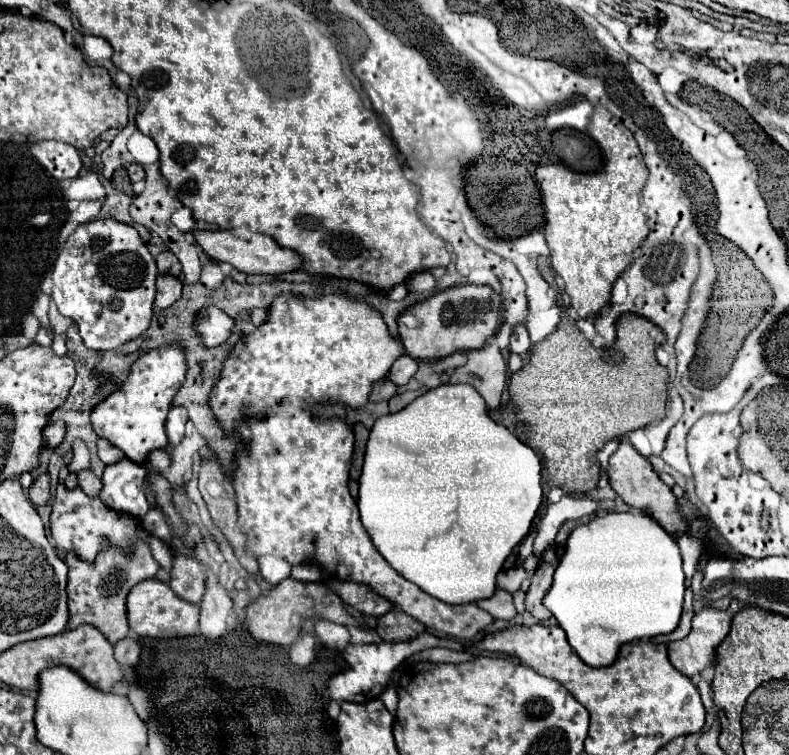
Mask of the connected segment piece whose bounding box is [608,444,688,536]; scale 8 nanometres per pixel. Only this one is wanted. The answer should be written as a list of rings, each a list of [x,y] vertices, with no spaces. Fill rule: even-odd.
[[[620,444],[620,448],[616,450],[616,454],[612,454],[610,458],[610,486],[624,498],[626,504],[630,504],[632,508],[638,508],[646,514],[650,514],[654,520],[658,520],[672,536],[682,536],[688,532],[688,522],[684,520],[684,516],[678,512],[678,504],[676,504],[676,496],[672,494],[672,490],[658,478],[658,474],[652,470],[652,464],[642,458],[642,454],[638,454],[630,444]]]

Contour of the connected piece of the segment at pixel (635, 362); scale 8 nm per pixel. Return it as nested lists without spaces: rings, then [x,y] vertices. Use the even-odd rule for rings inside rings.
[[[566,314],[556,332],[532,348],[530,362],[520,372],[512,374],[508,384],[510,400],[490,412],[494,422],[506,426],[526,446],[532,446],[542,456],[542,486],[558,486],[568,494],[594,490],[600,480],[600,462],[596,454],[602,450],[602,446],[608,440],[622,440],[632,430],[644,428],[664,418],[668,400],[668,370],[660,366],[658,360],[654,364],[654,348],[658,346],[658,338],[664,342],[662,330],[636,314],[624,314],[616,328],[618,338],[612,348],[594,348],[578,330],[576,320]],[[584,416],[596,418],[596,424],[592,426],[598,428],[588,428],[588,420],[584,420]]]

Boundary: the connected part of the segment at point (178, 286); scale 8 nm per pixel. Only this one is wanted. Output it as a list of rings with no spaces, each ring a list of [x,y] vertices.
[[[160,274],[156,278],[156,302],[154,306],[156,308],[168,308],[172,306],[182,294],[182,282],[174,276],[166,276],[166,274]]]

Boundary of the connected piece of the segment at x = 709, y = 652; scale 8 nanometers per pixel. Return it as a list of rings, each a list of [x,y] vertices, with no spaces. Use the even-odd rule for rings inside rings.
[[[734,602],[728,610],[718,610],[718,608],[704,608],[700,612],[694,614],[692,618],[692,632],[678,642],[670,642],[668,644],[668,658],[670,662],[686,676],[694,676],[698,672],[702,672],[704,668],[712,666],[714,658],[716,658],[716,646],[726,638],[730,624],[732,624],[732,616],[738,612],[738,604]]]

